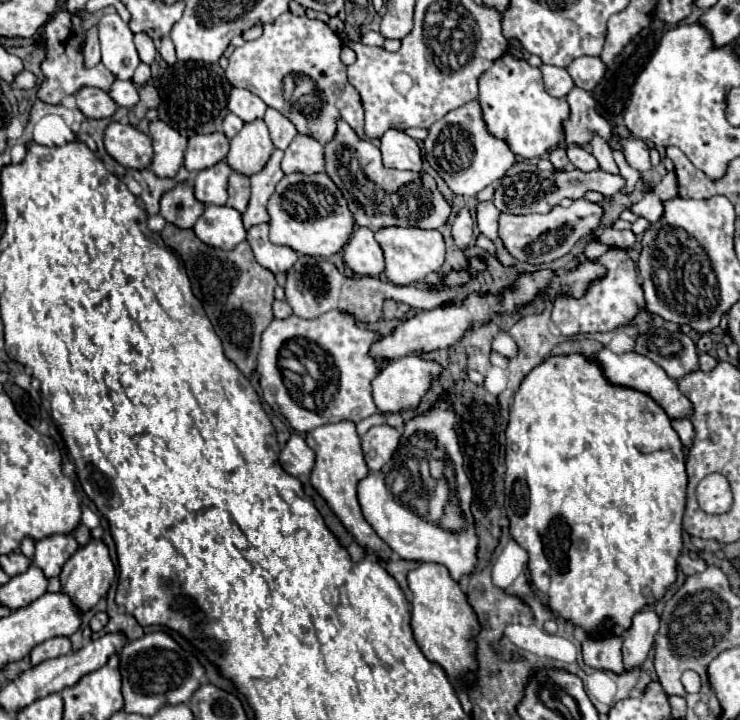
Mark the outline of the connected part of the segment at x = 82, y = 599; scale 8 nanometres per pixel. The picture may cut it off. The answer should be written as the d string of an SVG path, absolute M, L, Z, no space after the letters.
M91 540L85 548L79 548L61 568L59 574L59 582L61 582L61 592L69 596L69 600L73 602L73 606L79 612L87 612L91 610L109 590L109 586L115 580L115 566L109 558L109 550L101 540Z

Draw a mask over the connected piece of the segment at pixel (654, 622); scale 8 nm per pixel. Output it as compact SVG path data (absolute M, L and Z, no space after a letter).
M651 606L633 616L633 624L629 632L625 632L625 638L623 638L625 670L643 666L649 650L653 648L653 638L657 630L659 630L659 618Z

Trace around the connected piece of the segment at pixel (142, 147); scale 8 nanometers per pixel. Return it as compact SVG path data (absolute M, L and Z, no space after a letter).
M111 122L103 134L105 150L111 158L115 158L125 168L147 168L153 158L153 146L147 134L139 132L131 124Z

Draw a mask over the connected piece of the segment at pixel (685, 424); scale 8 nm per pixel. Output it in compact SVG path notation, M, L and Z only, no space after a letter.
M673 418L671 424L673 424L675 432L679 434L681 442L685 444L685 448L689 448L691 442L693 442L693 426L691 426L691 422L687 418Z

